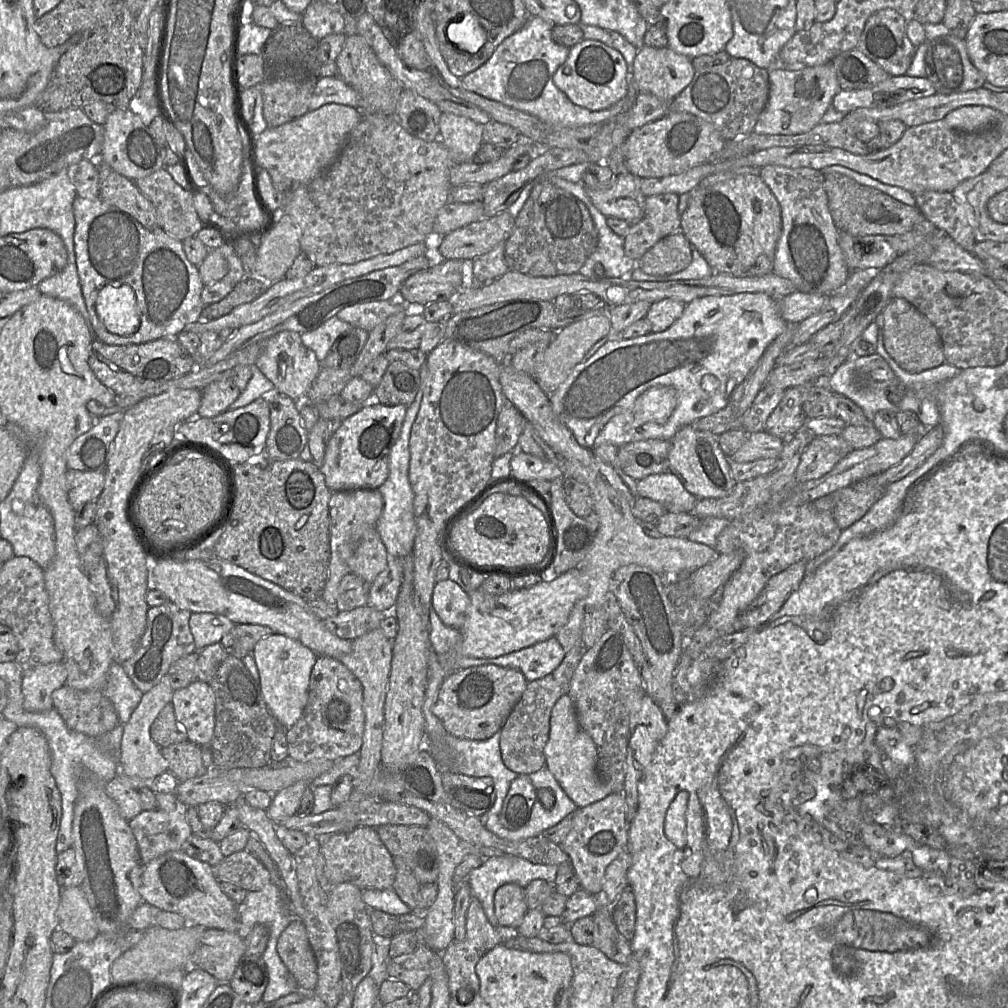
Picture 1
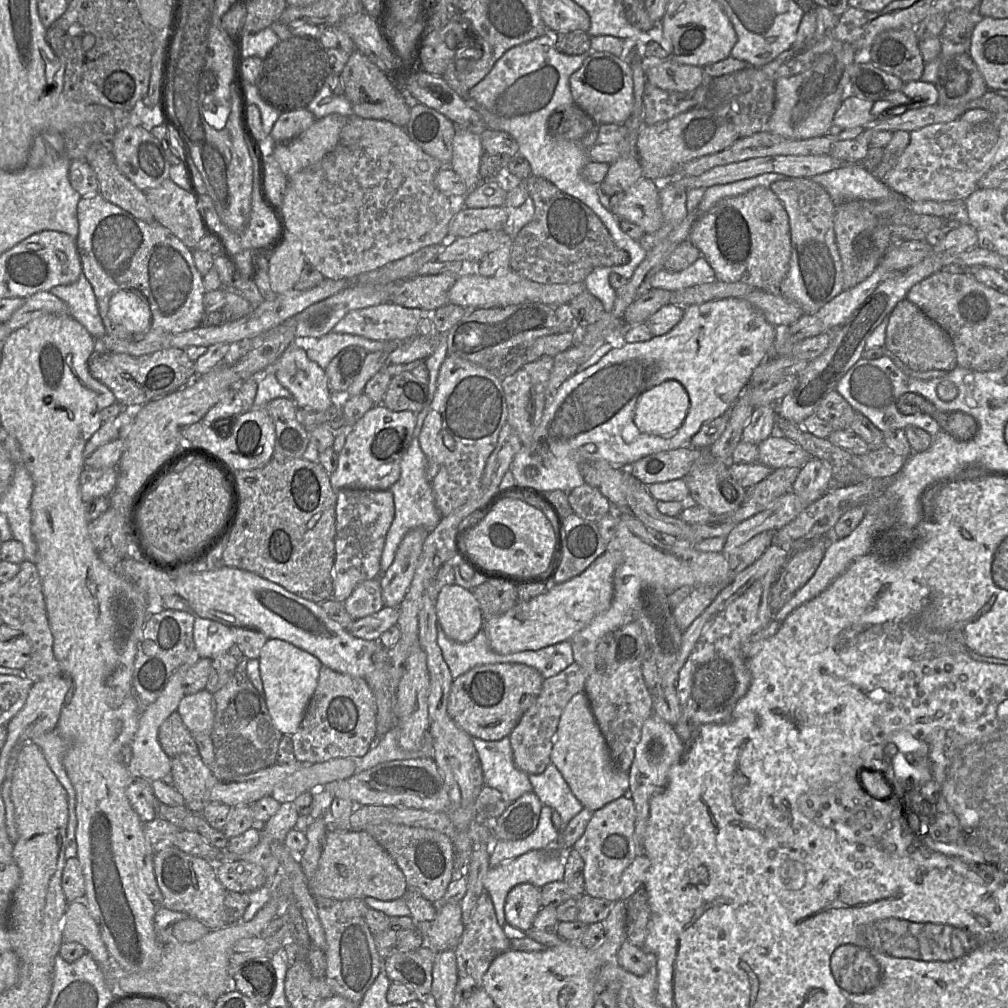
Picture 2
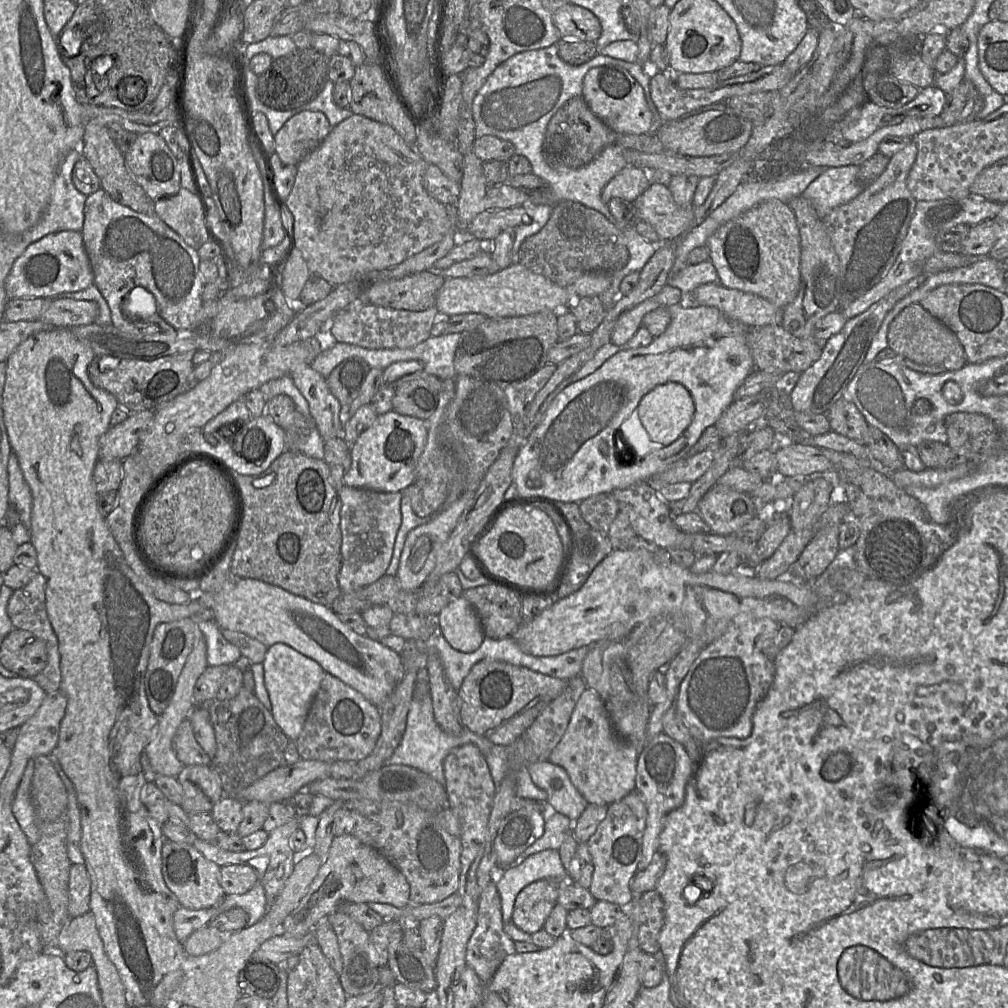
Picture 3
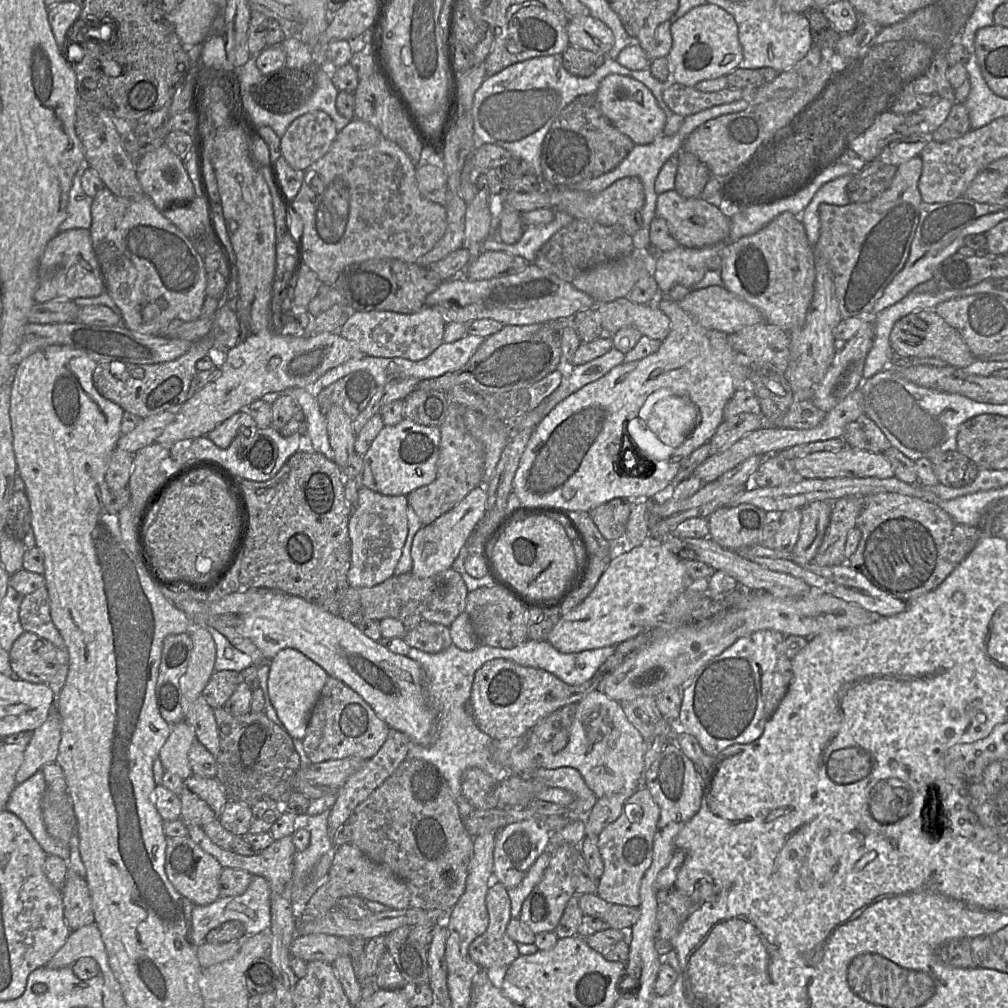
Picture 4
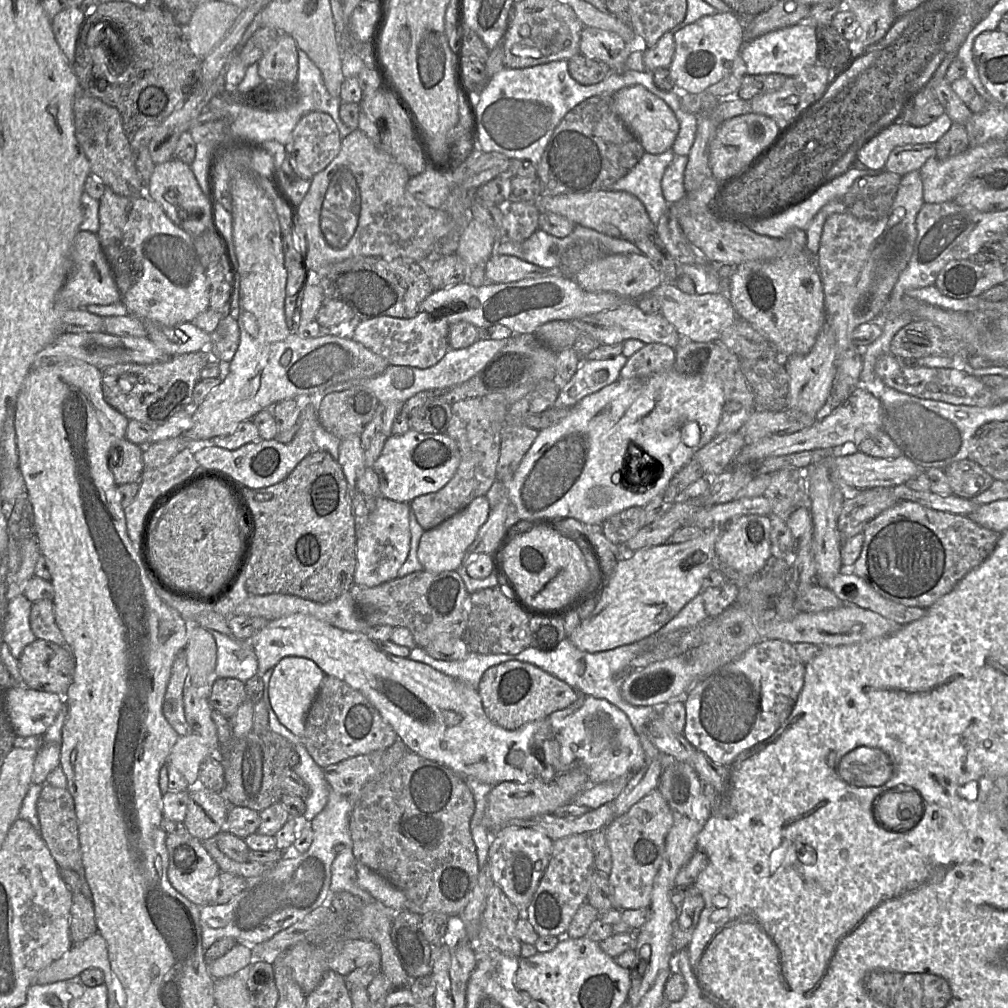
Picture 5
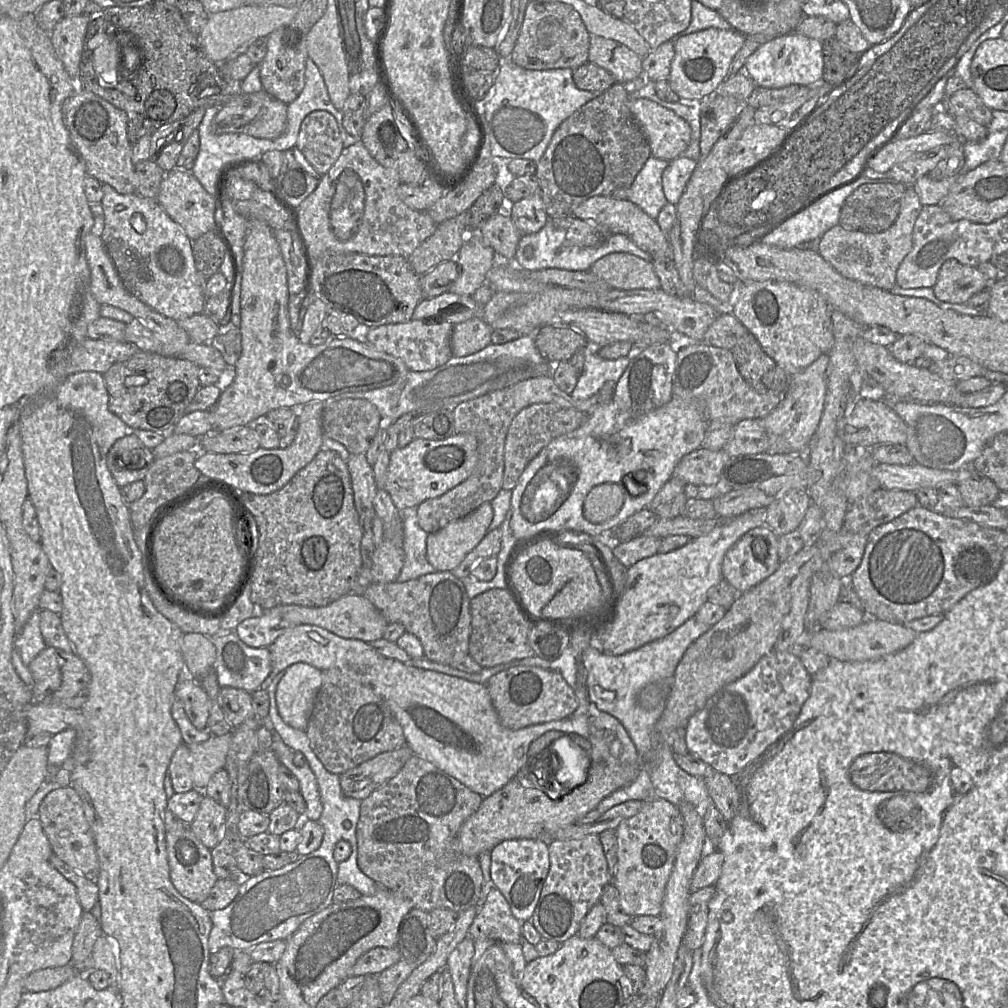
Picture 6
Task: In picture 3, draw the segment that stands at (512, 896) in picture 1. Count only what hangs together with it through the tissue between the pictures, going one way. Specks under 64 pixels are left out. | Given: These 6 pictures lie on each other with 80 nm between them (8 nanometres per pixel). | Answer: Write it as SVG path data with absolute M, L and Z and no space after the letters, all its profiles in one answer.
M550 880L527 885L516 897L511 921L530 935L542 930L557 904L558 894L559 883Z

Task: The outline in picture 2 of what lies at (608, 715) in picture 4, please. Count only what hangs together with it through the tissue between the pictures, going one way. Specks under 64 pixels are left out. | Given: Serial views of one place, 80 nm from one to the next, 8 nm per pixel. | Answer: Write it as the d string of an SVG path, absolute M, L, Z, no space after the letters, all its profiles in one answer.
M584 692L573 696L565 707L555 734L550 758L551 763L557 767L573 794L586 809L595 812L628 794L629 773L615 766Z

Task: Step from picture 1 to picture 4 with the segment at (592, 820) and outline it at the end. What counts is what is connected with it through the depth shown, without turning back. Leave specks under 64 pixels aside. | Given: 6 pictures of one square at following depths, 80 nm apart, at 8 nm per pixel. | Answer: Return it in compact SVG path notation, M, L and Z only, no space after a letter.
M639 788L624 804L619 818L598 835L604 872L598 879L597 895L610 904L640 906L640 885L654 856L654 838L660 809L649 790Z

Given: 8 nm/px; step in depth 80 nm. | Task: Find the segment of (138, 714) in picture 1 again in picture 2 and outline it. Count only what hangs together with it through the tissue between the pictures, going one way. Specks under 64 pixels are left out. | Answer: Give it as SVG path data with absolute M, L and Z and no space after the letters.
M196 649L188 656L185 663L173 673L161 695L153 703L141 708L138 727L131 740L131 759L129 770L134 777L142 777L146 780L160 780L171 774L171 758L162 749L158 740L160 725L173 713L177 712L181 699L185 696L183 682L188 669L194 665L200 656Z

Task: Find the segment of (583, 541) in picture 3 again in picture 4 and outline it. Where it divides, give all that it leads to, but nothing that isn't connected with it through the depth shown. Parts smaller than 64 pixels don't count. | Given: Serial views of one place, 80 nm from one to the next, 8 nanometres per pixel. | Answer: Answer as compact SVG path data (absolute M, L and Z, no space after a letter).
M589 513L577 515L578 520L573 521L585 537L591 563L581 586L572 592L560 607L561 616L574 610L588 597L612 560L611 543L601 535Z

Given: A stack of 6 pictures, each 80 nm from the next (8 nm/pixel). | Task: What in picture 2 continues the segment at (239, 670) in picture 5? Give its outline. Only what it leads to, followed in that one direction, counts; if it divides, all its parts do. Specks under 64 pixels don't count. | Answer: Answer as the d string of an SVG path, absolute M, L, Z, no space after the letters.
M196 616L193 639L200 658L213 659L218 655L228 653L229 648L235 644L230 628L231 626Z

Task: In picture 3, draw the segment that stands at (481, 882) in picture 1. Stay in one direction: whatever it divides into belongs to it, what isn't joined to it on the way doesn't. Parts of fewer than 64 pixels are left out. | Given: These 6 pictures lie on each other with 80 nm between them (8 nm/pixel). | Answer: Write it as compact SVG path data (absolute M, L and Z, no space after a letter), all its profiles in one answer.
M547 849L531 854L498 872L494 883L500 894L504 925L512 918L519 892L527 885L540 880L550 880L555 883L570 881L558 850Z

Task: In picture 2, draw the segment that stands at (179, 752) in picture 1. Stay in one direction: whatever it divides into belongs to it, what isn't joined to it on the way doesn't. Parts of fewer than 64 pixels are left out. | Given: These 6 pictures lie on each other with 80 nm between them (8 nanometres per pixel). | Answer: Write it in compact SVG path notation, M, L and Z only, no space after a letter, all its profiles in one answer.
M179 754L171 758L172 785L182 794L185 805L201 813L209 803L209 791L218 782L200 755Z

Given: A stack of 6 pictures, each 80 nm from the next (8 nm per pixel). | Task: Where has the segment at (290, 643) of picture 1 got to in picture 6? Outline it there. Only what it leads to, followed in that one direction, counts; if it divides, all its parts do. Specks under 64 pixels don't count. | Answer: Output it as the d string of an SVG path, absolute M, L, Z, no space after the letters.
M295 663L284 670L276 689L276 704L286 724L306 730L321 683L322 671L307 663Z

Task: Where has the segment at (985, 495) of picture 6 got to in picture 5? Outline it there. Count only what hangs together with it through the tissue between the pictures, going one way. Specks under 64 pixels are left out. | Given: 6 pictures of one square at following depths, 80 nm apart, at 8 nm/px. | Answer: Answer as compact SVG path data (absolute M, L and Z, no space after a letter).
M966 459L954 462L944 469L954 495L972 499L991 487L994 478L981 466Z

